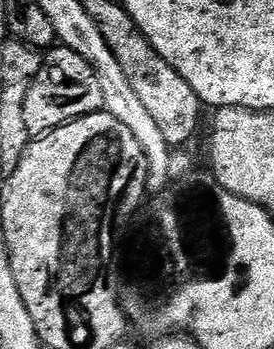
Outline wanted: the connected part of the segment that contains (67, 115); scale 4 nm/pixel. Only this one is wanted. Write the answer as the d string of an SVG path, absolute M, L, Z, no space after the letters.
M54 47L43 56L40 75L32 79L32 87L28 87L28 99L24 99L24 123L28 126L31 138L37 139L50 133L53 129L59 129L69 121L75 121L81 117L87 117L93 113L104 110L104 90L100 88L100 79L96 79L96 71L76 51L65 47Z

